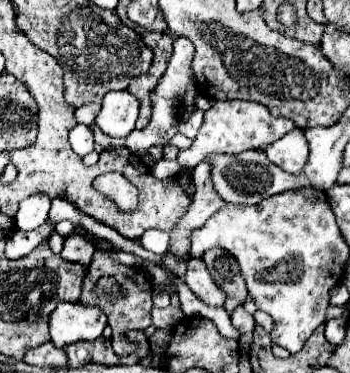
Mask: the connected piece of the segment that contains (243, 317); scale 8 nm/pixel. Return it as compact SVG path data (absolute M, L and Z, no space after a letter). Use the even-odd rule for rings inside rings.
M239 307L239 309L235 309L235 313L231 315L231 321L233 321L233 327L243 333L243 339L241 339L239 345L241 345L241 349L247 353L249 347L251 347L253 329L255 329L255 325L253 325L253 315L249 315L243 307Z

